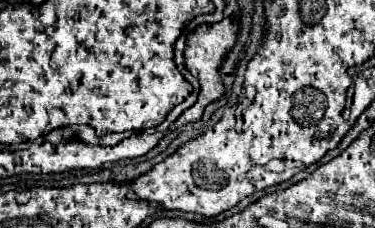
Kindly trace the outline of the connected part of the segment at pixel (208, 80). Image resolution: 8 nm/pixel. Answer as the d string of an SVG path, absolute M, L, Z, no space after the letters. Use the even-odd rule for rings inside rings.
M223 18L223 20L217 22L217 24L203 24L203 26L199 26L195 32L189 34L189 38L187 38L187 48L185 48L187 70L189 70L193 76L199 78L201 91L199 91L198 100L189 107L186 112L183 112L181 124L200 120L205 106L207 106L209 102L221 98L225 93L225 87L223 80L221 80L221 74L219 74L219 68L223 66L227 54L229 54L231 48L235 46L237 34L239 34L239 28L237 28L237 24L231 22L231 18ZM215 80L217 80L217 82L215 82ZM205 92L207 92L207 94L205 94ZM195 114L197 114L197 118L195 118Z

